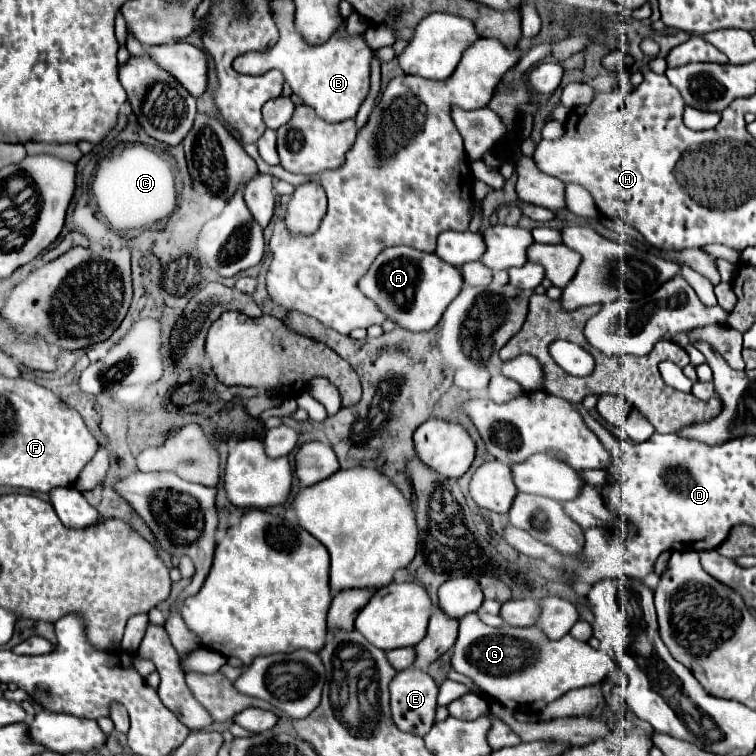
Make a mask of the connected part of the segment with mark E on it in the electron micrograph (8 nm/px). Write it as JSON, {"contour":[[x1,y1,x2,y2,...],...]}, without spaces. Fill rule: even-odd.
{"contour":[[422,669,398,671,390,683,390,709,392,709,392,719,394,719,396,727,400,731,424,737,430,731,430,727,434,725,434,713,438,707,436,697,438,697,438,685,426,671,422,671]]}

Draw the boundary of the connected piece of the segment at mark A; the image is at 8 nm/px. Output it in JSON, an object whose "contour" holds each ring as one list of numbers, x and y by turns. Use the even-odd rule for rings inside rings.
{"contour":[[388,247,384,249,360,279,360,291,370,297,388,319,410,331,426,331,434,327,446,307,462,289,462,275,458,267,444,263,436,253,424,253,412,247]]}

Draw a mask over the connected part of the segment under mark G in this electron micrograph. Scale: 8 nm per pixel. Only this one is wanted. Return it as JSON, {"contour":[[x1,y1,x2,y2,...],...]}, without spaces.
{"contour":[[468,613,468,615,464,615,464,619,460,619,460,633,452,647,452,667,458,673,464,673,470,679,474,679,484,689,484,693,488,693,502,705,506,705,514,712,526,714,538,713,548,703,560,699,564,693,568,693,572,689,600,683,602,679,608,677,606,661,608,661,608,657,602,651,592,649,584,641,572,639,572,635,564,635,562,639,550,641,550,639,544,639,544,633,538,627,494,629,494,627,488,627,486,623,482,623,478,613]]}

